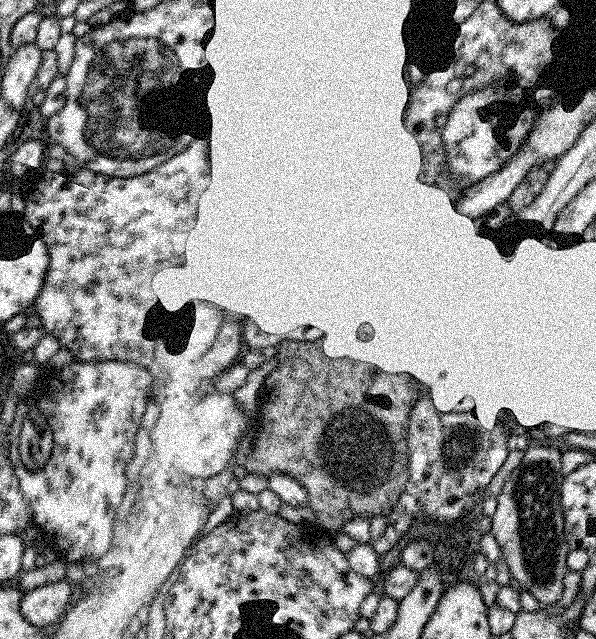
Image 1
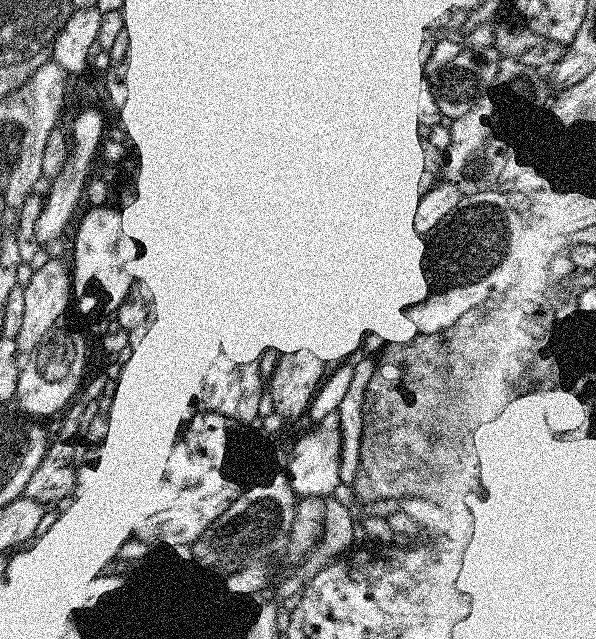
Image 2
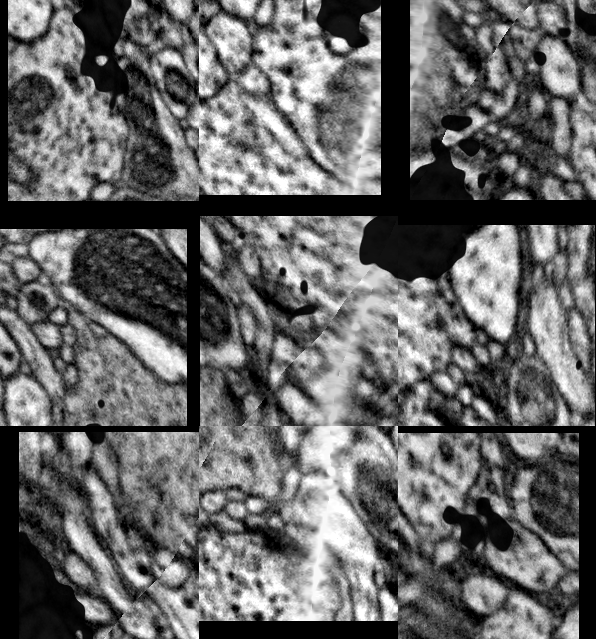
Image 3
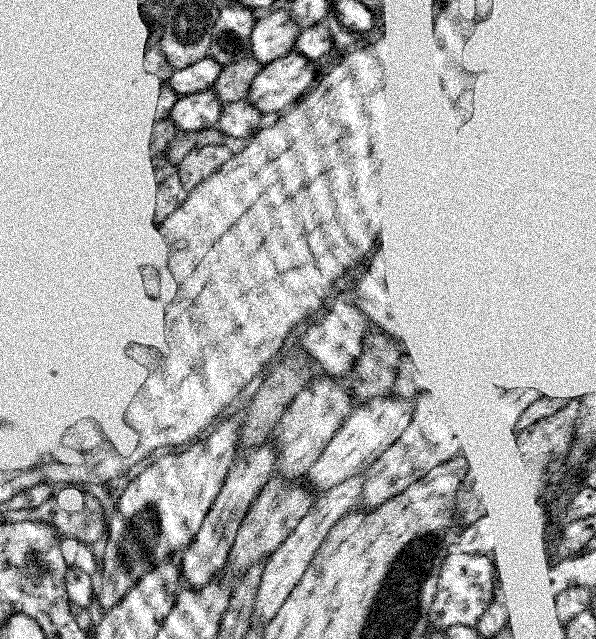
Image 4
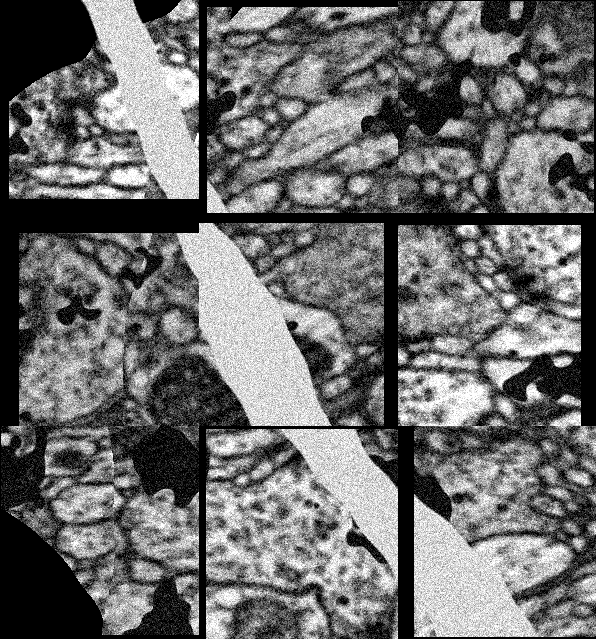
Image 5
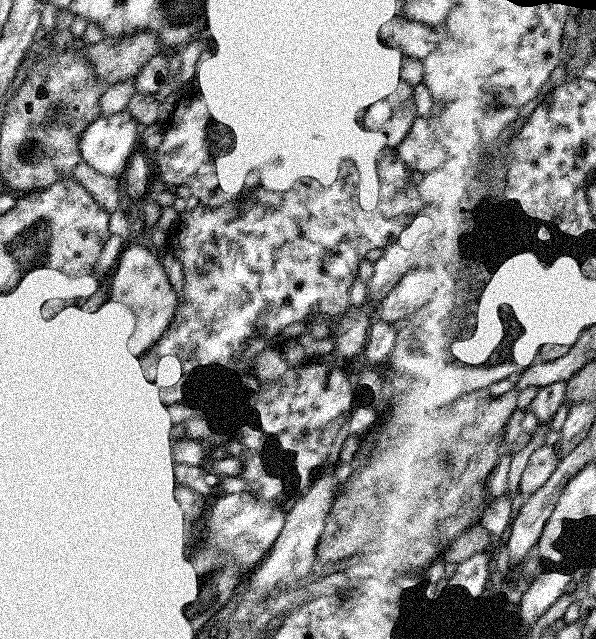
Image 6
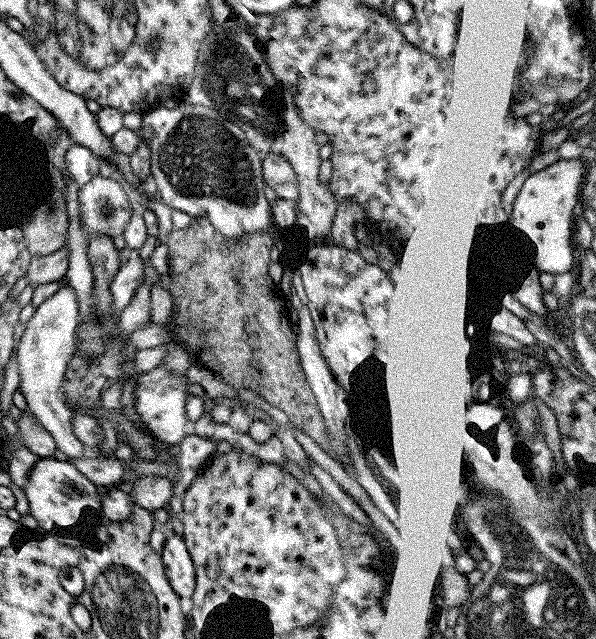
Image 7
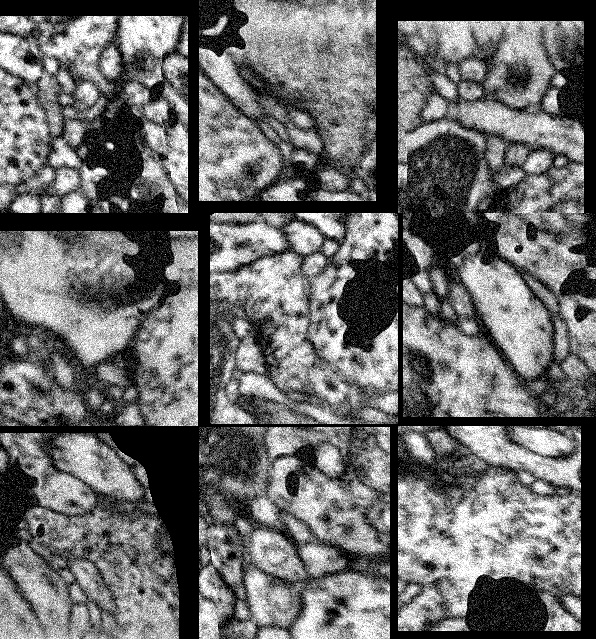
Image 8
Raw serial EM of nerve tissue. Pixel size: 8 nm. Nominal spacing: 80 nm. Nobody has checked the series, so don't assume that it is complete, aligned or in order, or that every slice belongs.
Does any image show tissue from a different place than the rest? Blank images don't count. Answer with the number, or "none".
4

